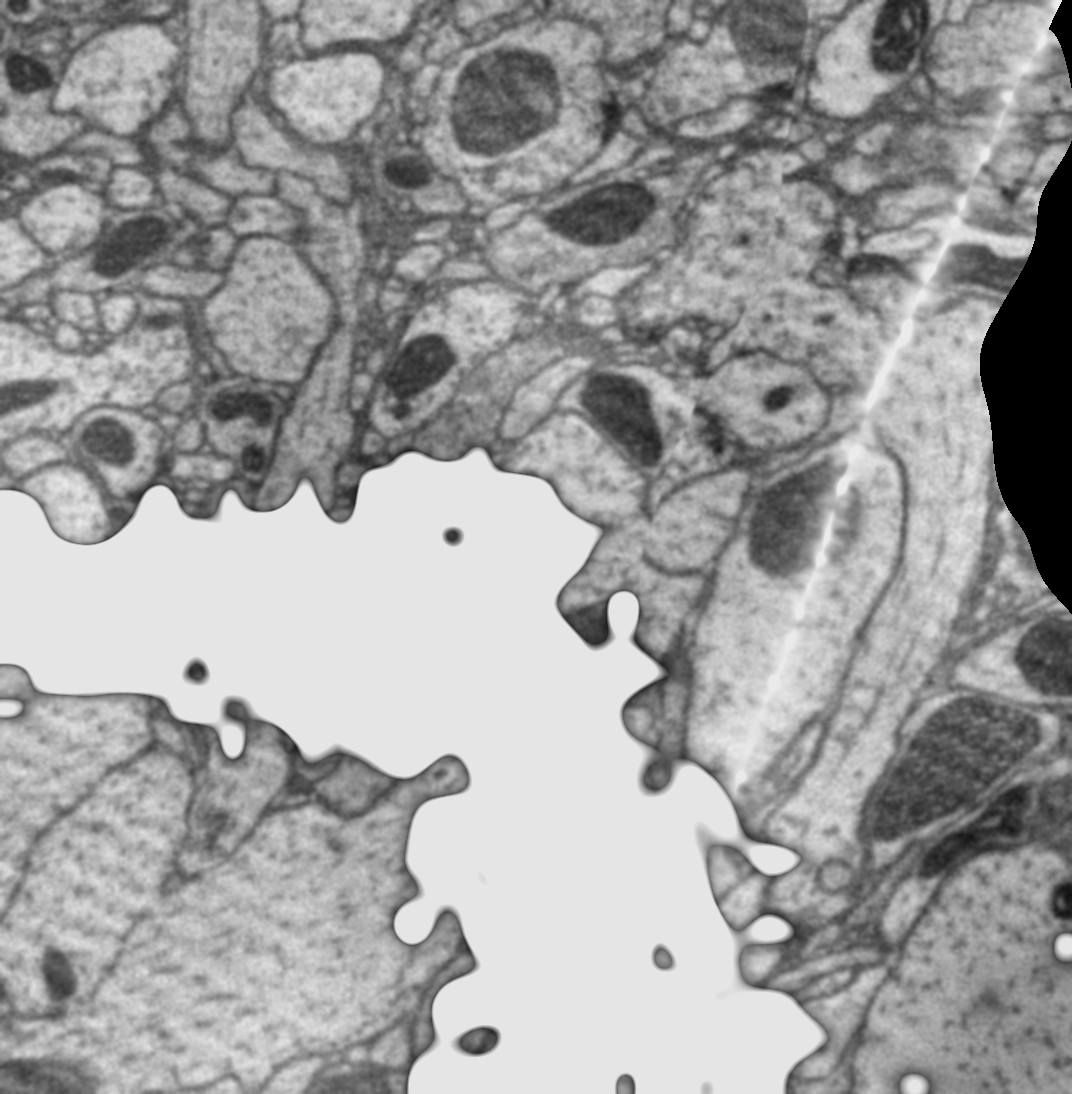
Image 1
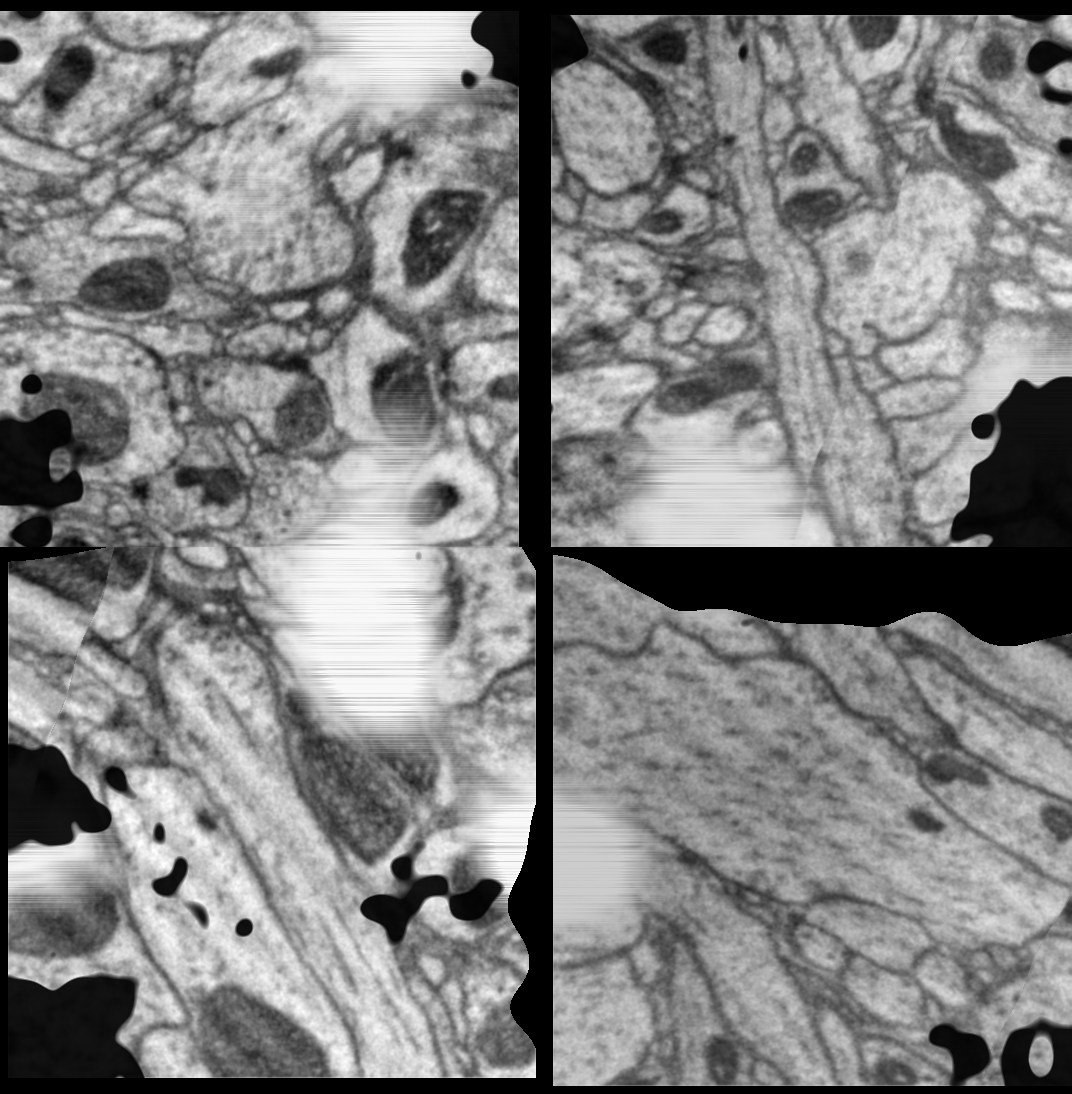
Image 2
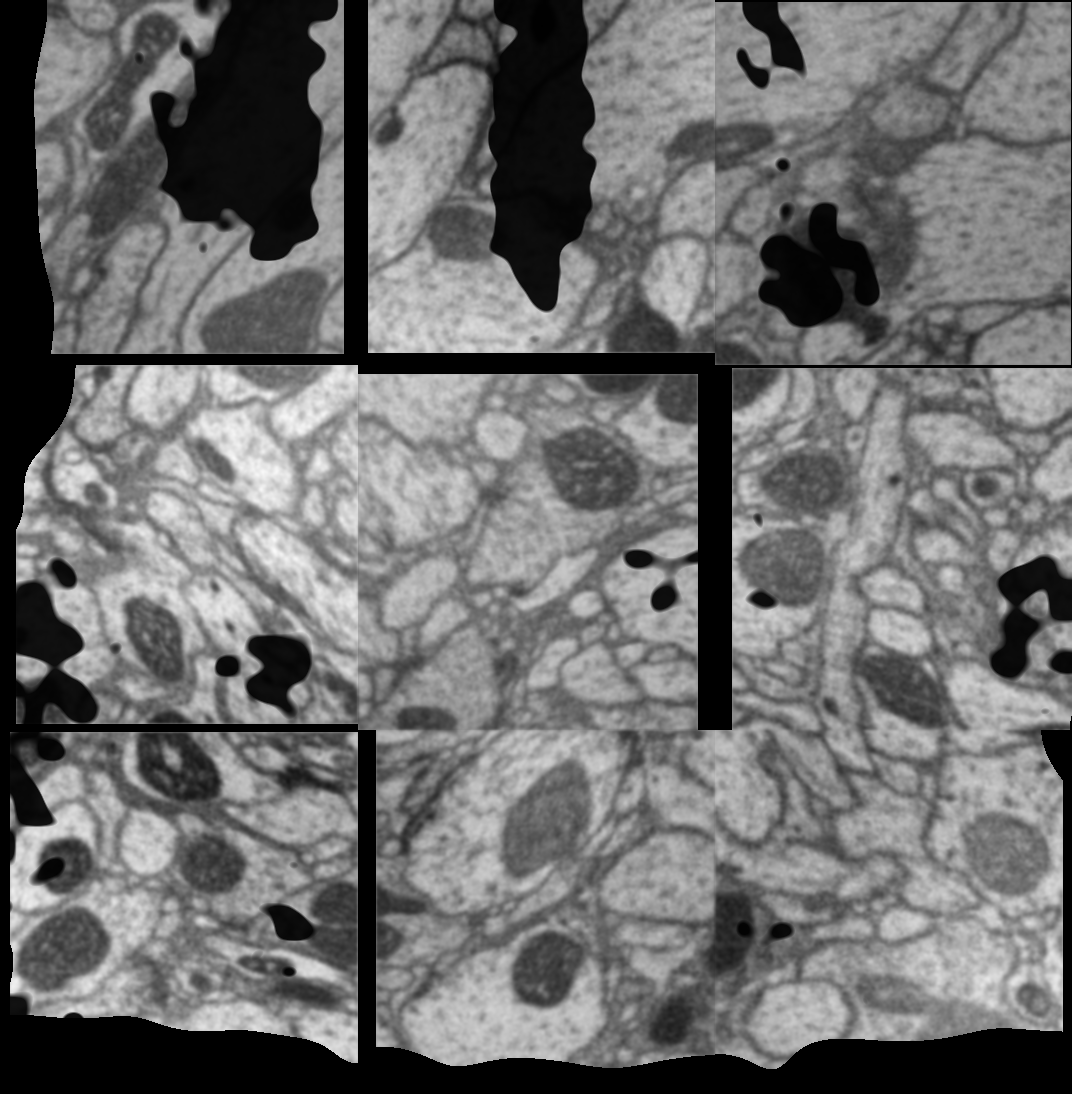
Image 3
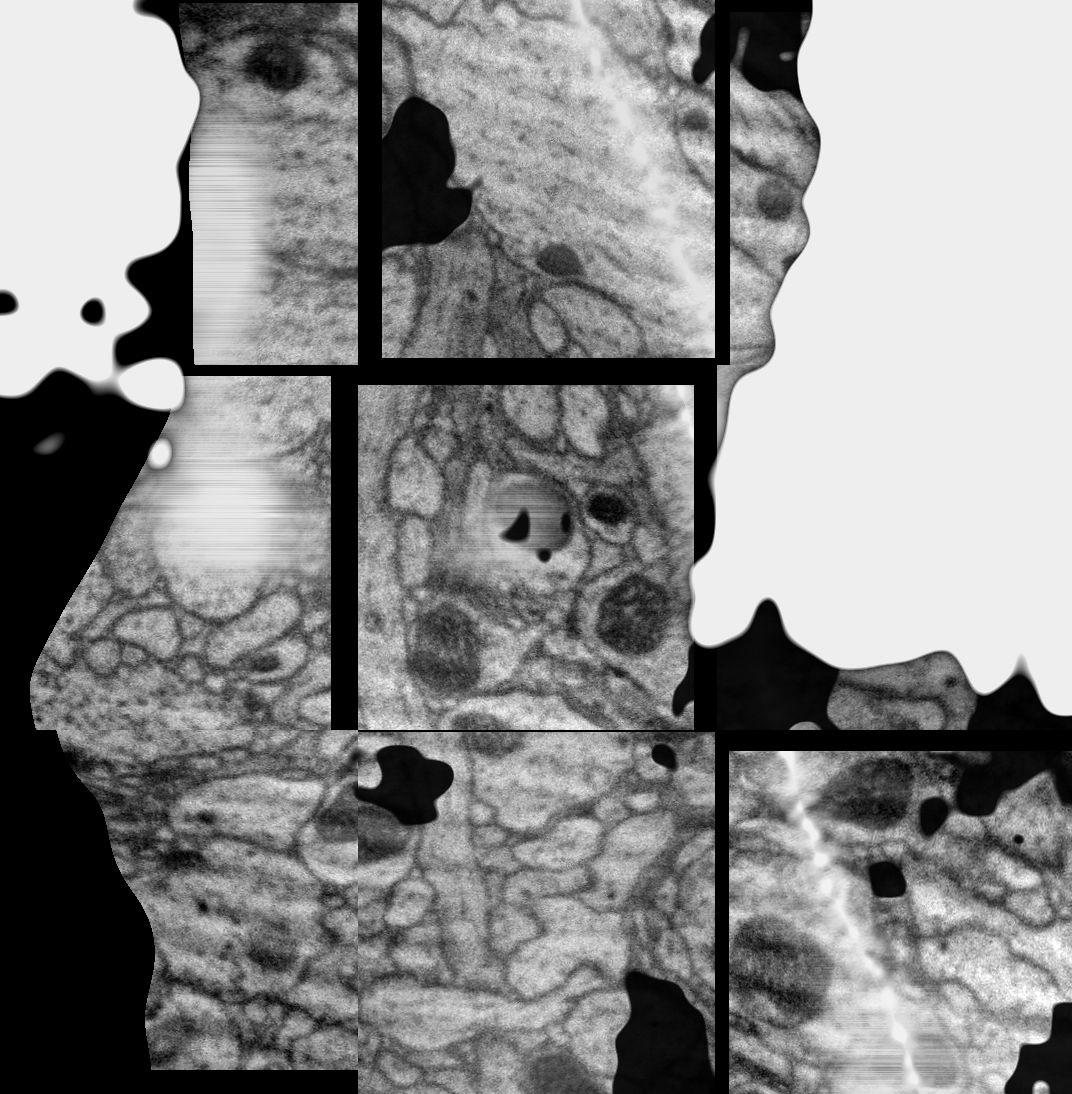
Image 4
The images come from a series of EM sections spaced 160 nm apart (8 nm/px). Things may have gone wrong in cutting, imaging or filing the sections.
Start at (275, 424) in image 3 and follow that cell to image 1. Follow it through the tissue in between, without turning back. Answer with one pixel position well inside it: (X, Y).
(690, 527)

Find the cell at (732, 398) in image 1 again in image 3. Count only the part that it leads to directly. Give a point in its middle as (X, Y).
(240, 451)

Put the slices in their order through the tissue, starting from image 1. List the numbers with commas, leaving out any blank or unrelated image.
1, 2, 4, 3

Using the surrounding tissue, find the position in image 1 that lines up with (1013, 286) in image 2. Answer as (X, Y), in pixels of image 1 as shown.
(399, 255)

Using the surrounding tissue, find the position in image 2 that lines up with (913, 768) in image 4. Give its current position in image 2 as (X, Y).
(172, 253)

